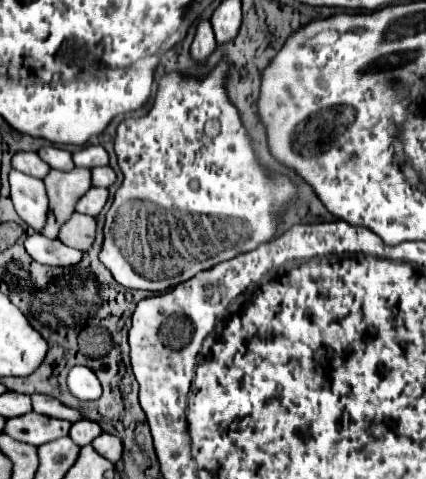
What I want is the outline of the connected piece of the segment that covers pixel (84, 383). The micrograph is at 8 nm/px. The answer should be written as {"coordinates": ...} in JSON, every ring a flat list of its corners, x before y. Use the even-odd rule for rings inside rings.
{"coordinates":[[78,365,70,371,68,387,70,387,72,395,78,397,80,401,98,399,102,395,102,385,100,385,98,377,88,367,82,367,82,365]]}

